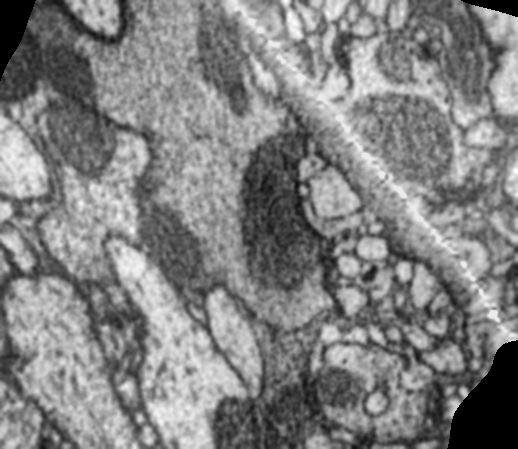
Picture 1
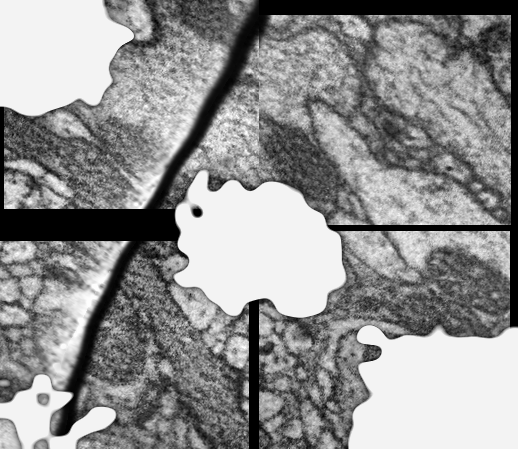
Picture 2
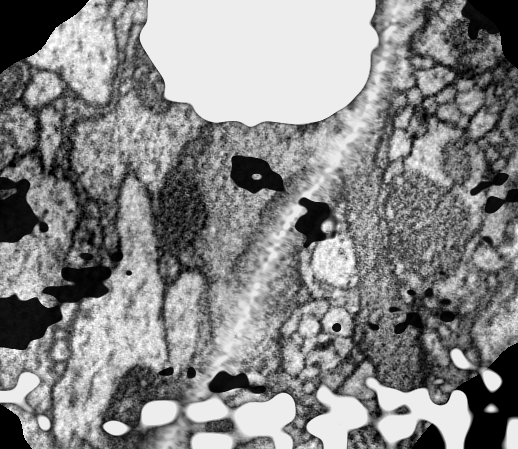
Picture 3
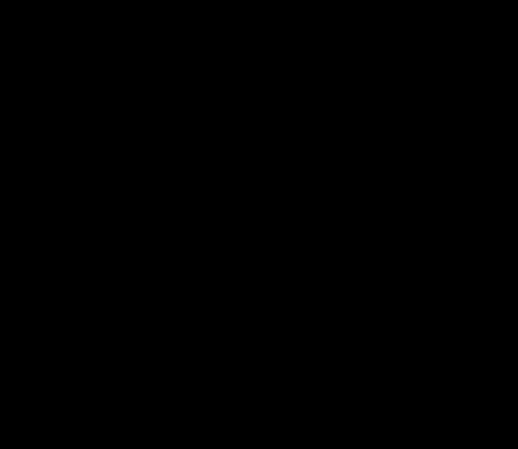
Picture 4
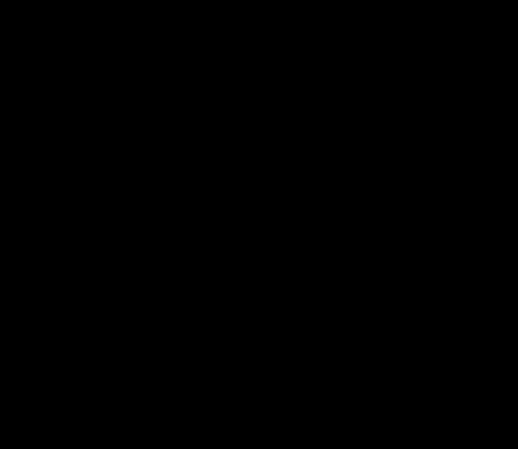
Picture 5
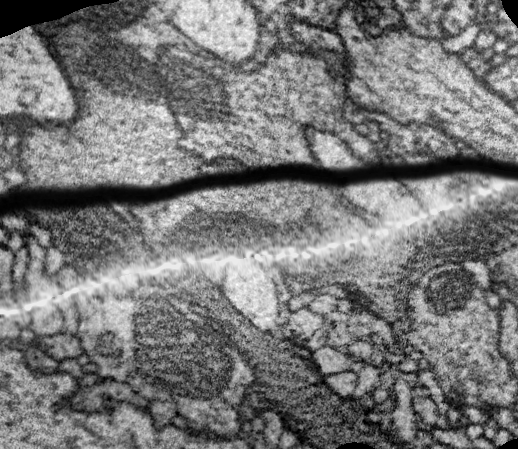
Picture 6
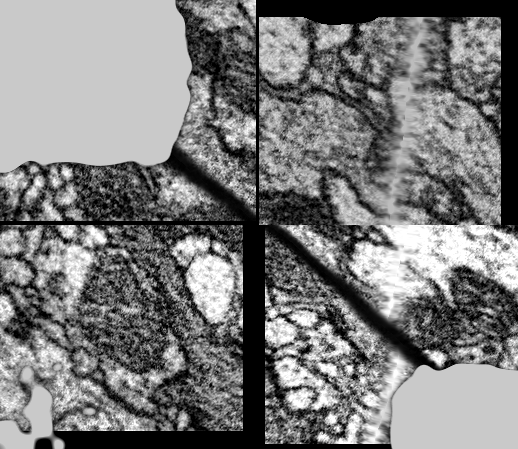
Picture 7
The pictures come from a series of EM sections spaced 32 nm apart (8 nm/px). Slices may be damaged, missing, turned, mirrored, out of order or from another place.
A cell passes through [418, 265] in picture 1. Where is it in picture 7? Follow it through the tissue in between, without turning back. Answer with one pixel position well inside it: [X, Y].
[300, 399]

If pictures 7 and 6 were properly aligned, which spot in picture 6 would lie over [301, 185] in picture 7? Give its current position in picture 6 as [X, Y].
[294, 158]

